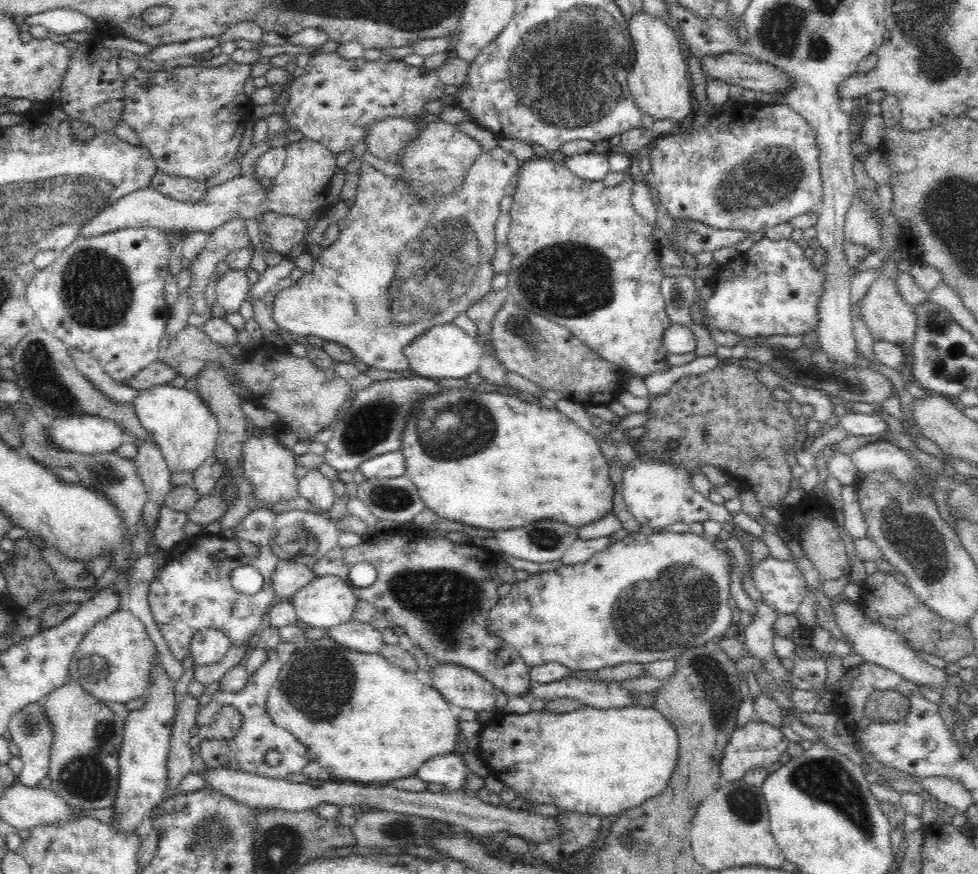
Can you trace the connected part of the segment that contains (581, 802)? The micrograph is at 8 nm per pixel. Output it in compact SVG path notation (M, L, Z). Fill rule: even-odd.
M588 705L580 706L572 712L565 712L562 714L554 714L548 712L545 708L542 711L531 711L526 714L516 714L507 712L497 712L493 717L485 722L481 731L479 732L479 740L474 750L477 759L480 759L484 766L486 766L489 775L494 776L499 780L504 788L512 790L516 794L518 800L529 802L530 804L553 804L557 810L572 811L580 814L592 814L601 817L610 816L610 814L617 814L628 810L634 806L640 806L646 798L652 798L664 790L668 778L676 766L676 750L678 750L678 738L674 728L664 719L664 715L656 709L650 707L624 707L624 708L610 708L598 709Z

